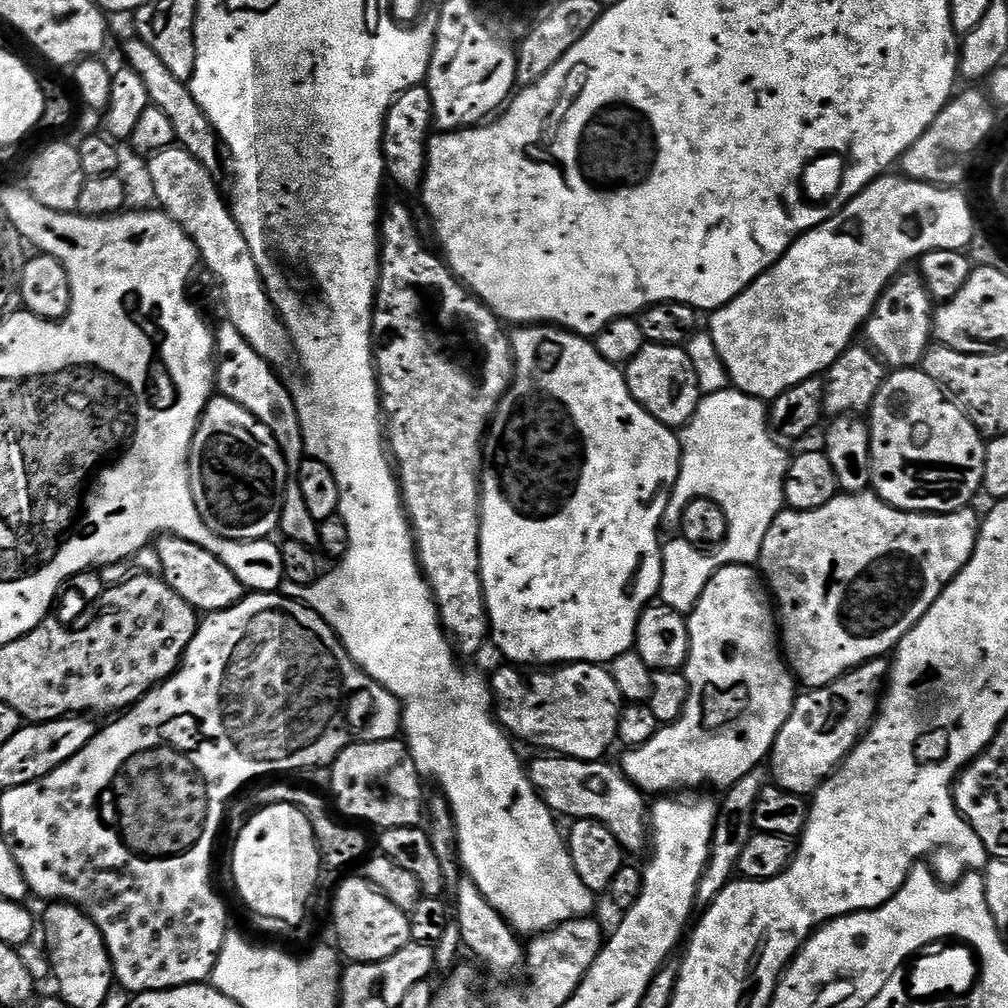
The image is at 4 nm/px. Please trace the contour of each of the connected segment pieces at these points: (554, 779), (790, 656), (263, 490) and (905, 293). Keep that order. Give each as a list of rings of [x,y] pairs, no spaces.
[[[540,754],[533,764],[527,765],[527,770],[540,799],[552,809],[553,813],[559,814],[561,817],[563,817],[562,815],[572,816],[573,821],[600,820],[611,830],[614,838],[618,838],[625,853],[640,852],[643,848],[645,851],[650,844],[650,828],[646,823],[650,816],[650,808],[647,803],[644,805],[645,793],[630,783],[627,776],[615,763],[612,763],[613,765],[608,763],[604,760],[571,760],[568,756]]]
[[[869,490],[837,494],[830,502],[826,502],[826,506],[818,506],[818,510],[795,512],[793,508],[785,507],[783,512],[777,512],[774,522],[770,522],[770,530],[766,530],[766,542],[762,542],[758,571],[778,613],[778,632],[782,637],[784,659],[792,669],[792,675],[805,689],[832,684],[859,664],[887,657],[895,649],[900,639],[922,618],[922,614],[926,614],[926,610],[934,606],[944,587],[972,561],[982,523],[981,513],[976,513],[974,509],[975,507],[969,506],[953,512],[903,512],[900,508],[887,504],[875,491]]]
[[[219,394],[209,400],[192,439],[188,469],[190,490],[198,506],[198,514],[202,514],[206,526],[210,526],[214,534],[231,540],[263,540],[279,529],[284,487],[290,479],[288,467],[278,442],[274,442],[272,431],[258,422],[250,410],[242,410],[238,402]]]
[[[905,270],[881,294],[876,309],[862,329],[863,335],[868,335],[867,347],[871,348],[889,369],[915,368],[929,344],[933,343],[933,315],[934,301],[926,290],[924,279],[915,271]]]

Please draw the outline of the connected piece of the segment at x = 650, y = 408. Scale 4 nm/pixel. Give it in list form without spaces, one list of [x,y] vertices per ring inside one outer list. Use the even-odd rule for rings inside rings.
[[[645,343],[638,354],[623,369],[626,386],[638,403],[658,422],[673,430],[683,429],[690,422],[702,395],[698,386],[698,374],[694,374],[694,362],[690,362],[687,347],[678,344]]]

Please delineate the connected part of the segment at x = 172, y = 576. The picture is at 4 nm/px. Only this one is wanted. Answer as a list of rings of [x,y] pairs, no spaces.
[[[167,534],[157,536],[154,547],[160,563],[159,575],[168,583],[170,590],[178,594],[178,598],[186,598],[186,602],[190,602],[190,606],[195,608],[197,613],[226,610],[246,595],[242,582],[238,582],[238,578],[230,574],[230,570],[222,566],[222,562],[218,562],[214,554],[210,554],[210,550],[202,550],[202,546],[186,542],[186,538]]]

